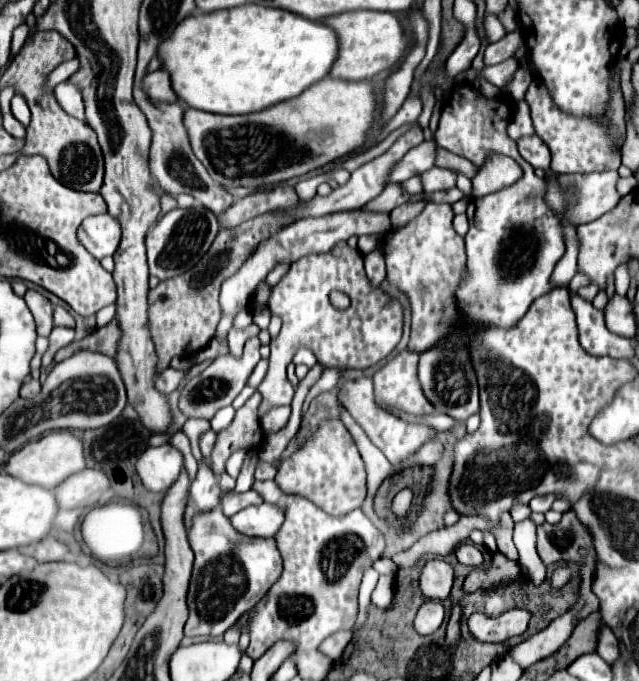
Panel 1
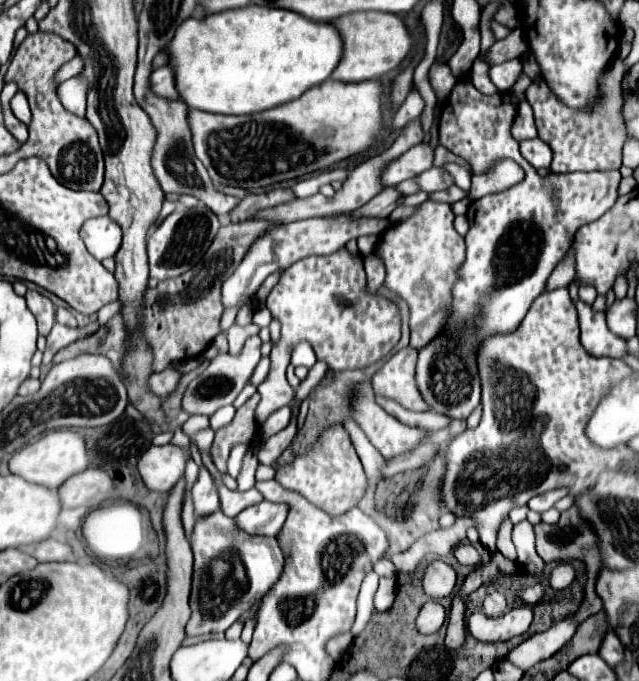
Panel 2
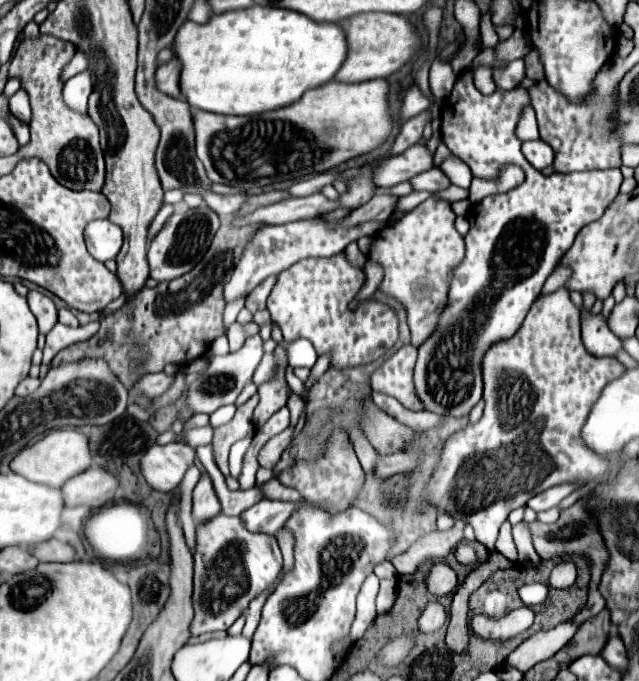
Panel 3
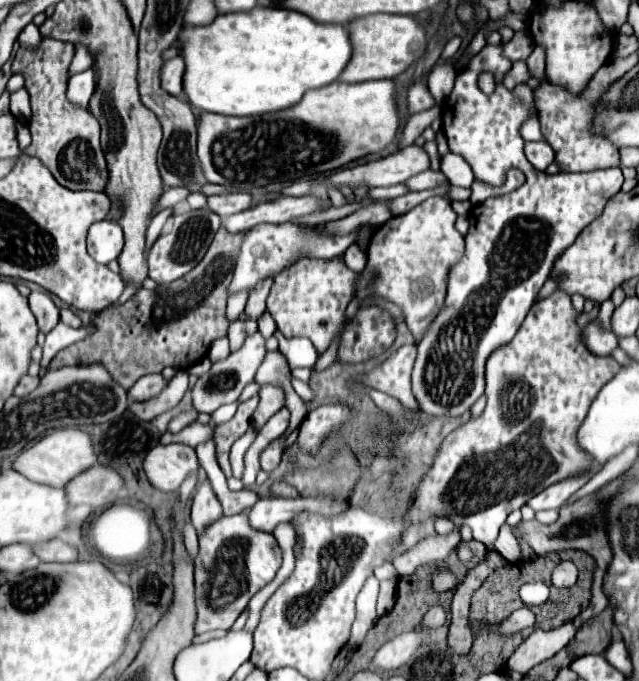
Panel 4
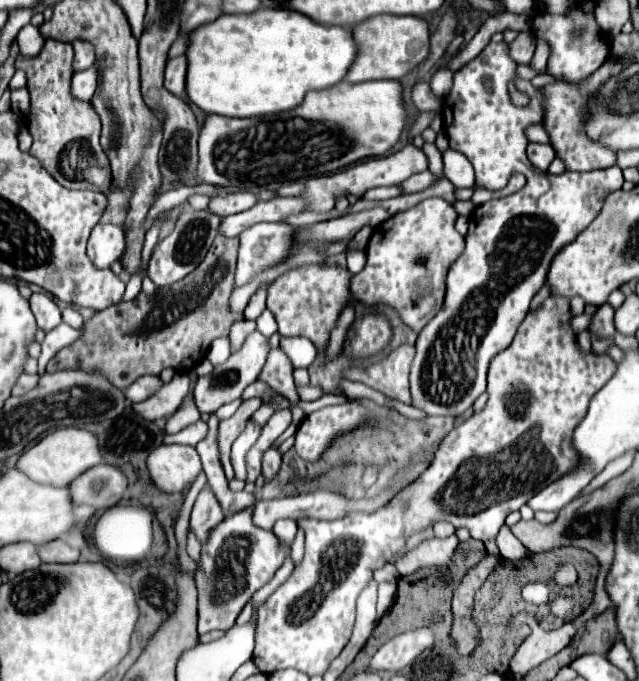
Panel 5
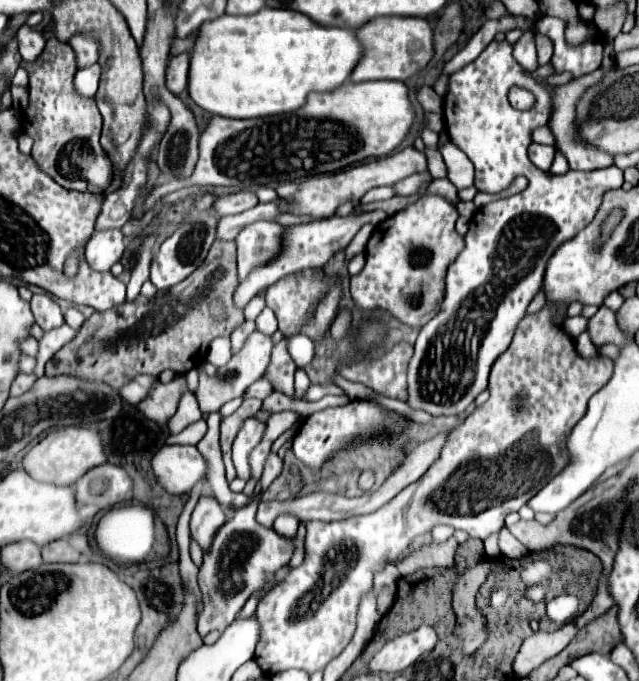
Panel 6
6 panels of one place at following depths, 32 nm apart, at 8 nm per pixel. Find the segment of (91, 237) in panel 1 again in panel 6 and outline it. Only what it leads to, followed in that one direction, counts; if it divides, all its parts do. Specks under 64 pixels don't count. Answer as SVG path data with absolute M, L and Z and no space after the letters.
M122 230L94 232L86 244L86 258L94 270L106 272L110 270L112 264L120 262L124 250L126 250L126 244L124 244Z

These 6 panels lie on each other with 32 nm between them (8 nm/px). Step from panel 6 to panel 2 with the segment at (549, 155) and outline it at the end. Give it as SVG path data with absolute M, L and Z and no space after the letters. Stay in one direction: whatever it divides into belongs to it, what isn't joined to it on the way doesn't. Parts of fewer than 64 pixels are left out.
M540 138L522 140L522 142L520 142L520 152L522 152L522 156L524 156L536 170L538 170L538 168L550 168L552 152L550 152L548 144L544 144Z

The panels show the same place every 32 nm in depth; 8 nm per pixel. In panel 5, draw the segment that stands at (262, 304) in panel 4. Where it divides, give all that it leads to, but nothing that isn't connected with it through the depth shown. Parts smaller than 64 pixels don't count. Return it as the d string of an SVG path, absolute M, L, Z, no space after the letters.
M264 284L264 288L258 288L252 294L252 298L250 298L250 302L248 302L246 310L244 310L244 318L256 320L264 312L264 308L266 308L266 294L268 294L268 284Z

